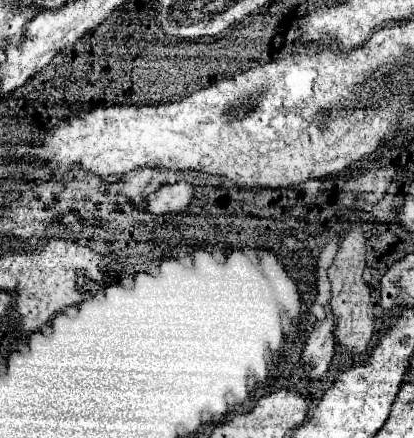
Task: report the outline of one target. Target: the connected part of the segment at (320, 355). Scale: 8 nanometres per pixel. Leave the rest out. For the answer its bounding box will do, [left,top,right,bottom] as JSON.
[303,305,335,361]

